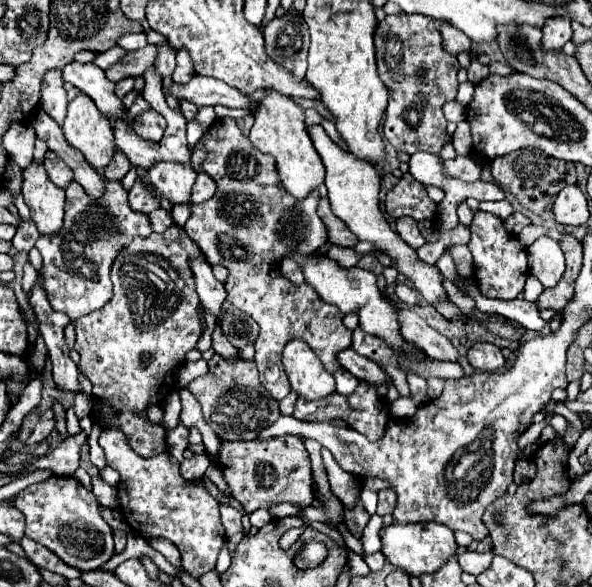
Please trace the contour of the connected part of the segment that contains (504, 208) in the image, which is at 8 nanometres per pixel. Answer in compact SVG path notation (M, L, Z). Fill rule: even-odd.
M507 200L497 202L480 202L480 210L496 215L502 220L505 220L513 213L513 208Z

